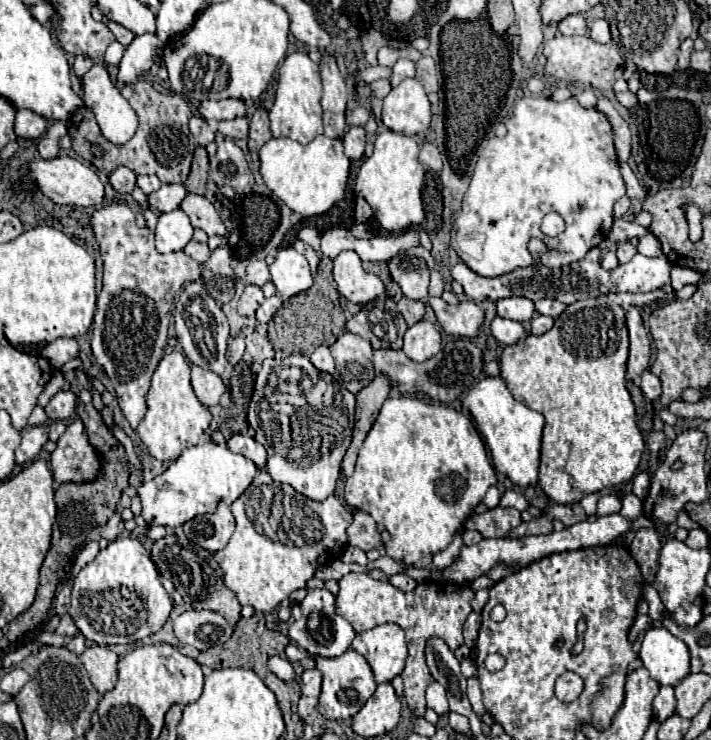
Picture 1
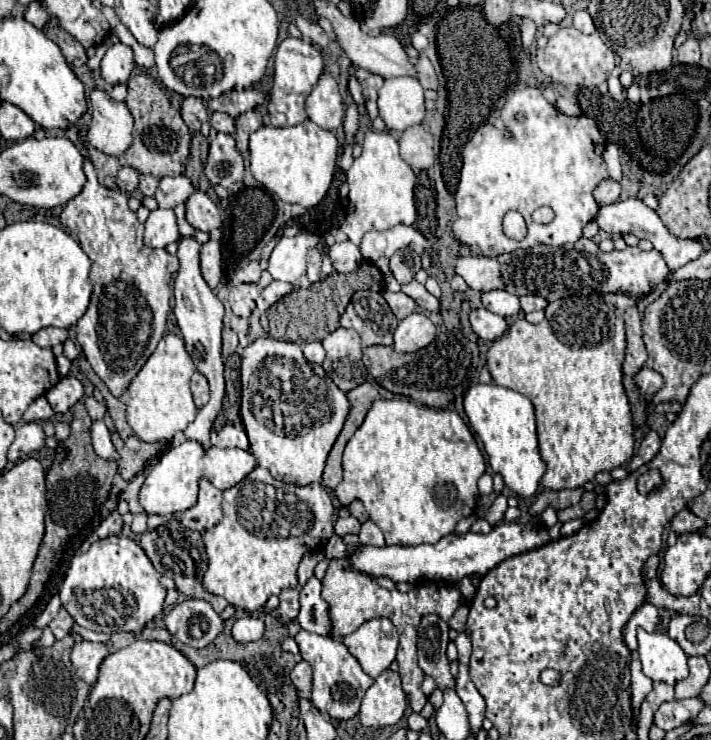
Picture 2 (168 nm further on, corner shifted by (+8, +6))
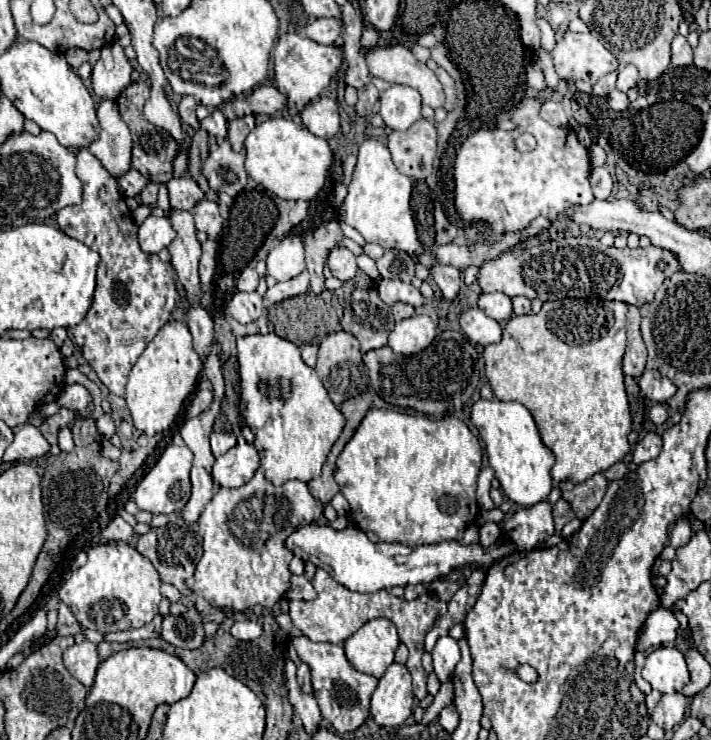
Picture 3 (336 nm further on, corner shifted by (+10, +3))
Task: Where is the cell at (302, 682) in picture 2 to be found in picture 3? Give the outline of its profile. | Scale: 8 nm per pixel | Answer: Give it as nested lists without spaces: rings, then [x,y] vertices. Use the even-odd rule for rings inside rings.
[[[300,663],[298,665],[298,671],[296,671],[296,679],[298,679],[298,685],[304,693],[312,693],[312,685],[310,685],[310,667],[306,663]]]

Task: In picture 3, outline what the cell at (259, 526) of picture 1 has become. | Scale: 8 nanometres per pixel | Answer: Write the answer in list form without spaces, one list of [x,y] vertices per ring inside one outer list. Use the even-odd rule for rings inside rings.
[[[258,469],[256,475],[238,489],[220,489],[210,503],[206,505],[204,513],[200,515],[200,533],[202,533],[202,559],[196,565],[196,571],[192,579],[188,579],[188,587],[198,597],[206,599],[212,607],[220,609],[232,609],[232,611],[246,611],[254,605],[272,607],[278,603],[286,591],[290,589],[290,577],[288,565],[292,561],[292,551],[286,549],[286,537],[298,531],[304,525],[318,523],[322,517],[322,505],[312,497],[308,491],[308,485],[302,481],[288,481],[280,487],[272,485],[264,473]]]

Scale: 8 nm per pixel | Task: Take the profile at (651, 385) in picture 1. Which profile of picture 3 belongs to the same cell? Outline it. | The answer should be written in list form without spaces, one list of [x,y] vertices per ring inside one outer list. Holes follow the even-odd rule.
[[[644,371],[638,385],[652,403],[664,403],[676,393],[674,383],[668,377],[660,375],[658,371]]]

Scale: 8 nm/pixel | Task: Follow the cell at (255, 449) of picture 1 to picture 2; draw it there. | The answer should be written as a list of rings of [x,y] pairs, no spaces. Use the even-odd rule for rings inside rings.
[[[226,424],[216,434],[216,446],[219,448],[249,449],[249,440],[244,430],[236,429],[232,424]]]

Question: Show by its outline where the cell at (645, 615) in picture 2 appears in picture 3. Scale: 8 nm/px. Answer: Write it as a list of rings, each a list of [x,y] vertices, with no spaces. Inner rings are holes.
[[[658,607],[654,609],[644,625],[640,627],[640,633],[638,633],[638,641],[636,641],[636,651],[652,651],[654,647],[658,645],[666,645],[666,643],[672,643],[676,637],[678,637],[678,621],[676,617],[672,615],[672,611],[664,609],[664,607]]]

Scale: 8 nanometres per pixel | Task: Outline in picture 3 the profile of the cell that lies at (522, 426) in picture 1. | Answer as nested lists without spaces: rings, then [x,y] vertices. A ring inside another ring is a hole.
[[[478,399],[472,405],[470,421],[478,429],[480,439],[486,445],[488,463],[494,469],[496,479],[500,481],[502,491],[508,495],[508,499],[522,507],[532,507],[540,501],[546,501],[552,489],[550,469],[554,465],[554,457],[540,441],[540,435],[530,411],[518,401]]]

